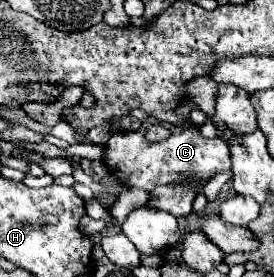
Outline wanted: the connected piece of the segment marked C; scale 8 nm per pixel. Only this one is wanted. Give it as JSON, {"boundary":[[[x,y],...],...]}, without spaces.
{"boundary":[[[150,122],[144,124],[136,132],[116,132],[104,150],[104,164],[108,170],[124,184],[134,186],[144,192],[154,190],[162,184],[180,184],[186,176],[196,176],[204,182],[208,182],[214,174],[222,170],[230,170],[230,148],[222,138],[202,138],[198,128],[178,128],[172,124],[166,124],[166,128],[172,132],[166,140],[160,142],[160,146],[150,146],[146,140],[146,130]]]}

